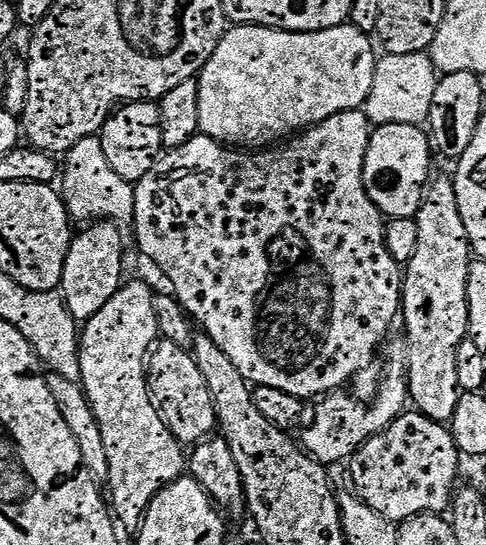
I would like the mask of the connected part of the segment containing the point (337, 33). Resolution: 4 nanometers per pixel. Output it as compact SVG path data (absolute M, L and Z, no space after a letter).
M351 25L325 31L275 31L273 27L229 26L218 49L214 49L210 61L206 61L198 76L199 134L233 149L264 149L338 113L363 108L370 85L374 85L378 58L372 41Z

